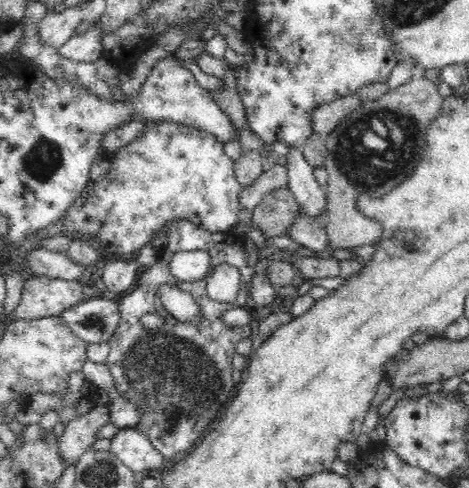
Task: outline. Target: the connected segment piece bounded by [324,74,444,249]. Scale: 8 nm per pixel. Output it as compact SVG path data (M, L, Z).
M417 75L410 82L398 86L395 90L388 91L377 100L362 101L361 105L345 116L338 126L329 132L326 138L328 157L325 168L329 174L327 185L327 212L329 217L326 223L328 245L332 248L354 248L355 246L366 246L374 244L383 233L382 225L376 219L370 219L360 213L358 209L358 196L366 194L372 198L378 198L388 194L394 187L402 184L422 160L424 150L427 146L426 130L428 126L440 116L442 112L444 97L438 92L434 82Z

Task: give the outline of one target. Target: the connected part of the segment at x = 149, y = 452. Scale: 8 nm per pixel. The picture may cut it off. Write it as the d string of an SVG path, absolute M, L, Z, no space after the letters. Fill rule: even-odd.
M122 428L112 438L109 451L117 456L128 468L134 472L164 469L164 457L154 448L152 441L135 428Z

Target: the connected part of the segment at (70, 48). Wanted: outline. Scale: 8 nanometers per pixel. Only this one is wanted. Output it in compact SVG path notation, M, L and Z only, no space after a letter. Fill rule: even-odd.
M94 26L85 34L75 35L58 48L58 53L65 59L79 63L98 60L103 53L102 38L105 37L102 27Z

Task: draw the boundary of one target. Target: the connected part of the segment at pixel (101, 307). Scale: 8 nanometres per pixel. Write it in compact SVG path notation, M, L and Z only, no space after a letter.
M112 296L87 297L59 314L66 326L87 343L108 343L118 326L120 313L118 303Z

